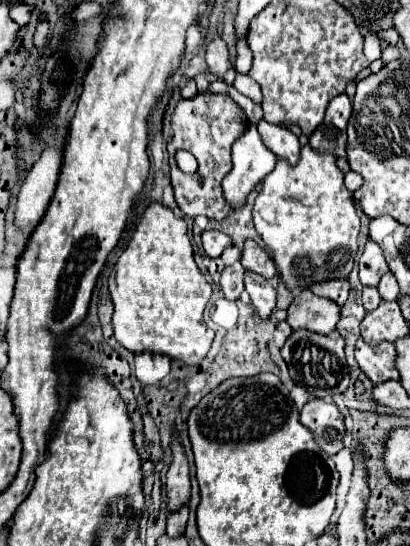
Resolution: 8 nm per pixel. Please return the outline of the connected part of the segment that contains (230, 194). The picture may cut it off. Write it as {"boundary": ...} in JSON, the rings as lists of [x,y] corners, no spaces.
{"boundary":[[[248,127],[232,145],[232,163],[232,171],[222,181],[222,189],[228,205],[240,209],[250,191],[274,169],[276,157],[262,143],[256,127]]]}

